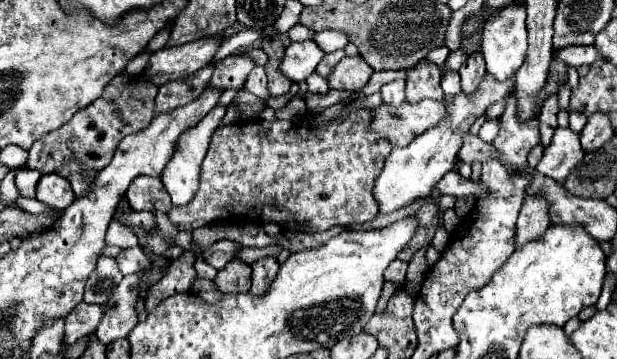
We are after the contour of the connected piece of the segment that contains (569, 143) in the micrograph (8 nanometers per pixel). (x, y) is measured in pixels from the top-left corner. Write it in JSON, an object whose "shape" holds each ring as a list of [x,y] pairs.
{"shape":[[[557,128],[551,146],[543,152],[535,170],[561,184],[563,178],[567,178],[567,174],[583,160],[583,156],[585,148],[581,146],[579,134],[571,128]]]}

